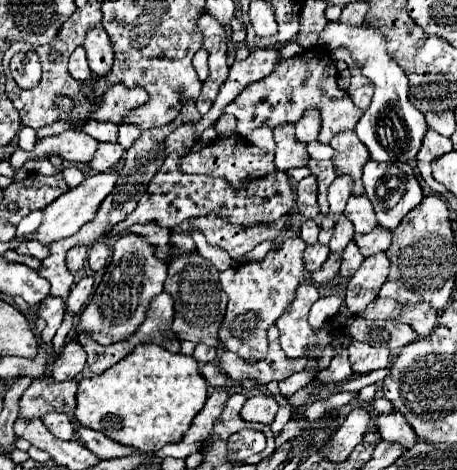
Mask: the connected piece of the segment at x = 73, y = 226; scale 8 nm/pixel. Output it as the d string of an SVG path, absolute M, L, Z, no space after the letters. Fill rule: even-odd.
M102 172L102 174L96 174L96 176L92 176L92 178L86 178L78 188L68 190L68 192L62 194L58 200L54 200L52 204L48 204L48 206L42 210L42 212L44 212L44 220L42 220L42 224L38 226L38 230L32 232L32 234L26 236L26 238L20 238L18 242L38 240L40 244L48 246L48 244L52 244L54 240L62 240L62 238L72 236L74 232L78 232L86 222L90 222L90 220L96 216L96 212L98 212L102 200L114 190L116 180L118 180L118 172Z

